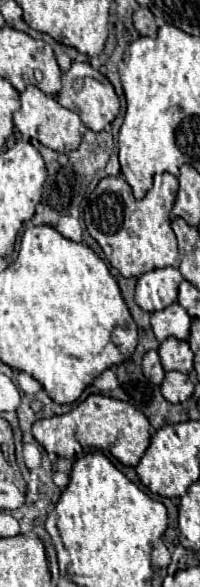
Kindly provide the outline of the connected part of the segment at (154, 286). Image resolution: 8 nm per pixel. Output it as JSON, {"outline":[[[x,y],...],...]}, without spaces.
{"outline":[[[175,267],[153,269],[137,279],[135,301],[143,311],[159,311],[177,301],[177,291],[183,275]]]}

